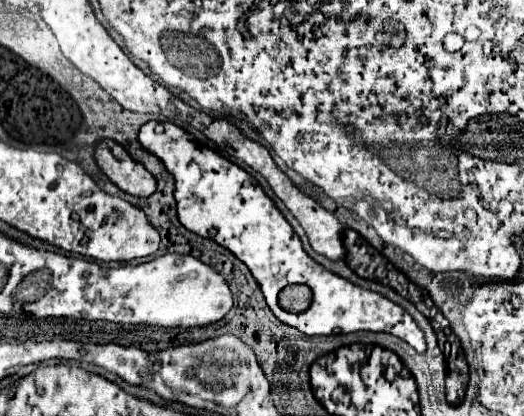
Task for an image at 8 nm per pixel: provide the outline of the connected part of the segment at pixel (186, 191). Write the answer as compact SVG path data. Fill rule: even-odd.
M148 121L140 127L138 141L172 173L176 181L174 199L182 225L200 237L214 239L218 245L226 247L242 263L246 263L258 281L268 307L284 325L294 327L304 335L384 331L406 341L418 353L426 351L422 329L400 305L392 303L380 293L352 285L308 257L290 223L278 211L274 201L262 191L258 181L244 169L210 147L200 145L190 133L174 123ZM212 229L216 229L216 235L212 235ZM292 283L304 283L312 289L312 305L302 313L286 313L278 305L280 289Z

